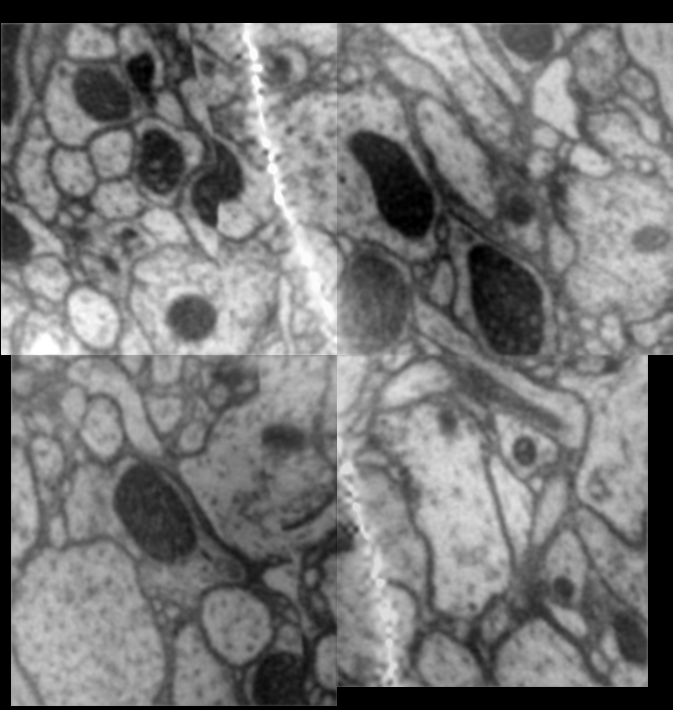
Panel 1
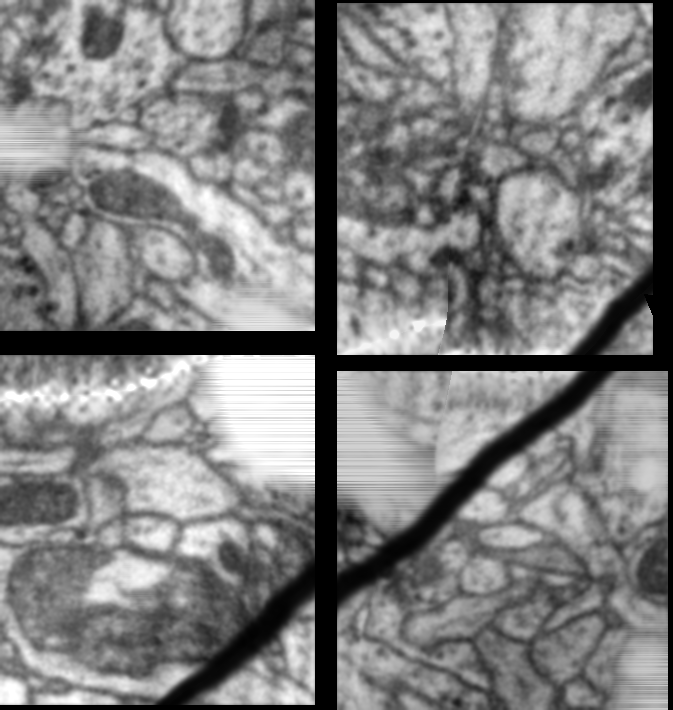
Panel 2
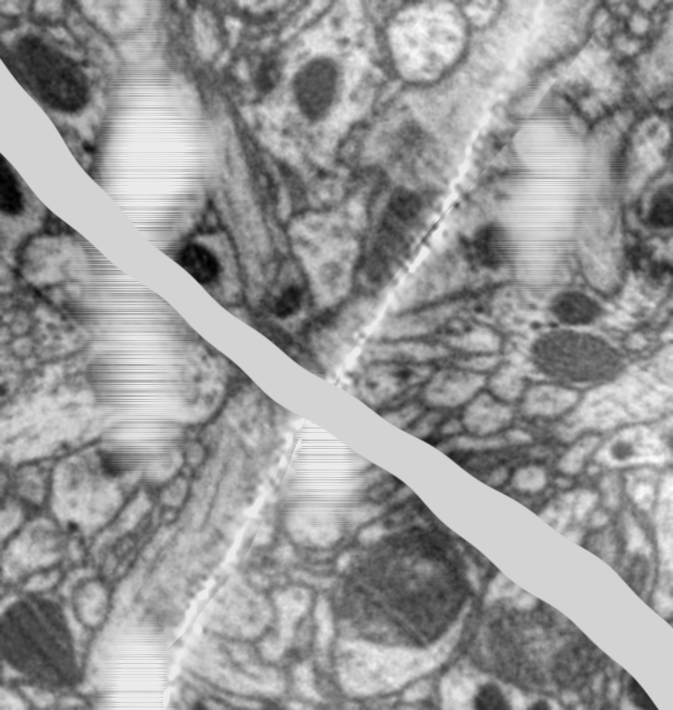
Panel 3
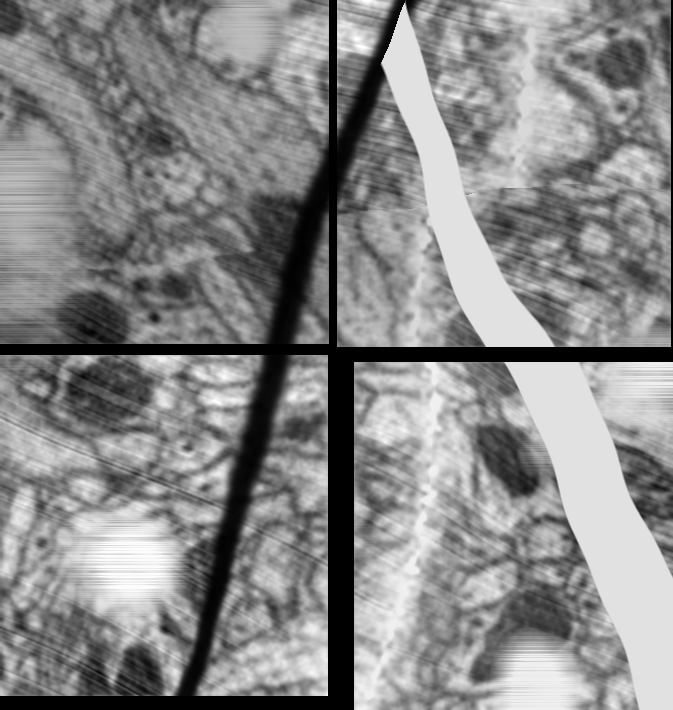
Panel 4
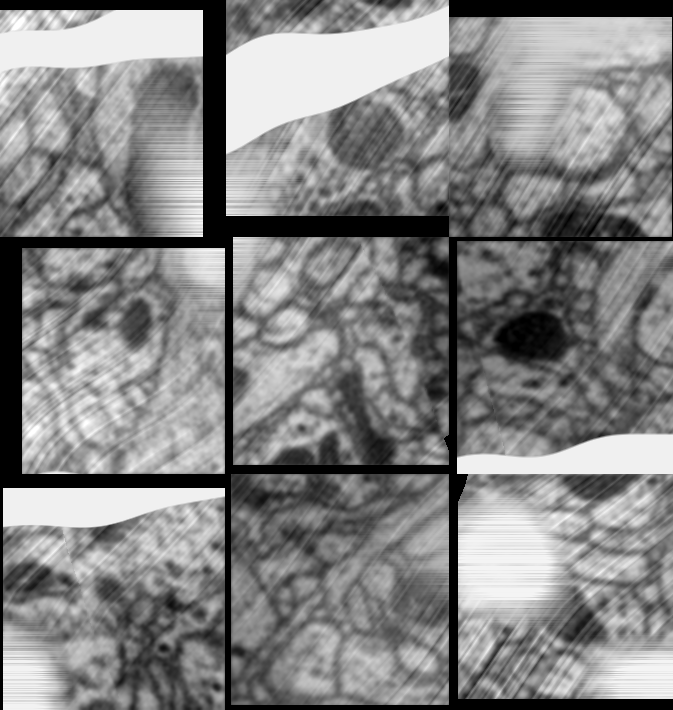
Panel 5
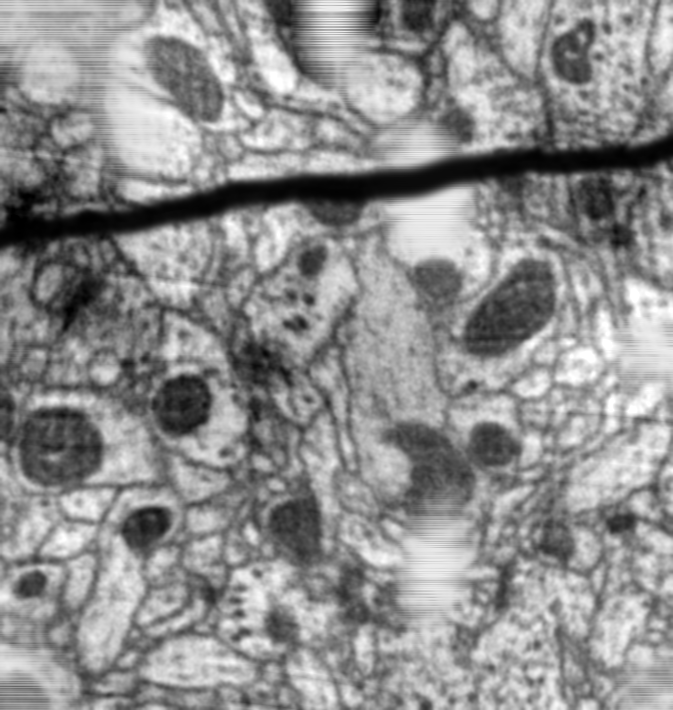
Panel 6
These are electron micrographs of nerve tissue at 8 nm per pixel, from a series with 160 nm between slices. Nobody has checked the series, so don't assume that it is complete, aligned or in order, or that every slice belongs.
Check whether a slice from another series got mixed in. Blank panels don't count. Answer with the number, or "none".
1

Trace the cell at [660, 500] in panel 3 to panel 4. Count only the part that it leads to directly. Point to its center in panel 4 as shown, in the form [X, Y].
[23, 508]

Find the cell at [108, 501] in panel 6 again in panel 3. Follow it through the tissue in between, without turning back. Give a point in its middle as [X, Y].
[38, 544]

